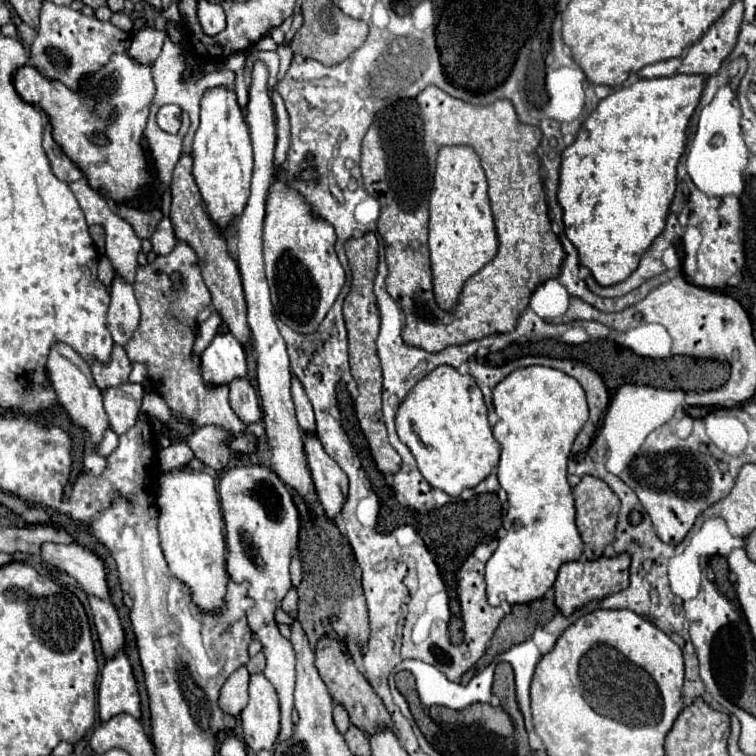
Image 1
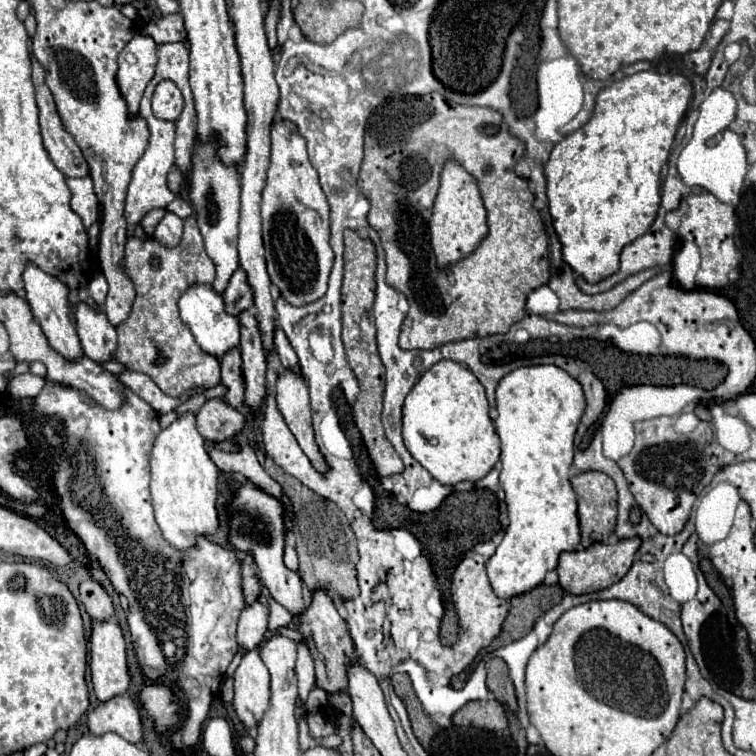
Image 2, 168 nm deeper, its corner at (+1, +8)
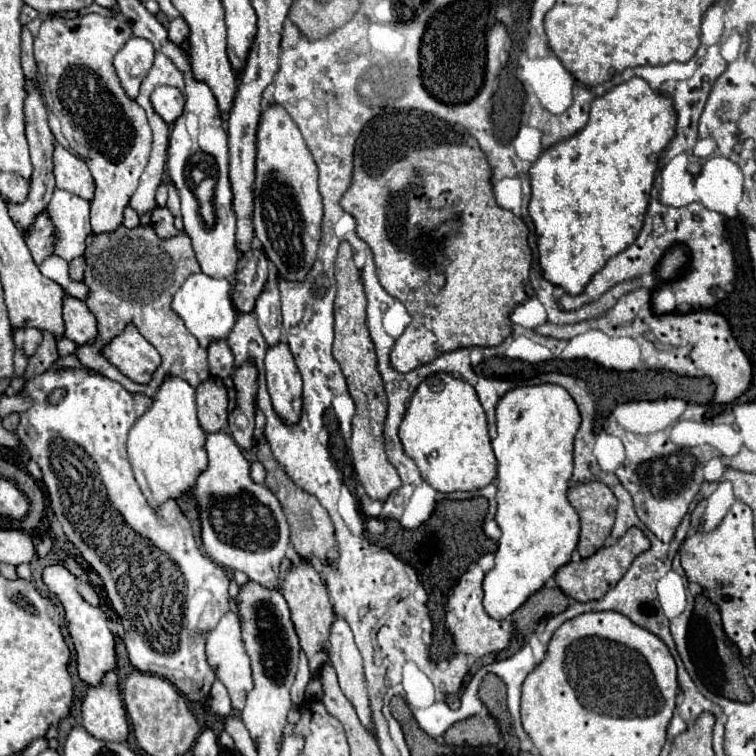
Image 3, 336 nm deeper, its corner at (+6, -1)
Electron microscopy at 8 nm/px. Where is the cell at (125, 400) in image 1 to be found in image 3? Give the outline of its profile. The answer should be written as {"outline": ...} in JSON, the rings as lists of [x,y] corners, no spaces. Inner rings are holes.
{"outline":[[[23,328],[23,330],[15,330],[13,332],[13,338],[15,338],[15,346],[21,348],[27,356],[33,356],[35,350],[39,348],[41,344],[41,332],[37,328]]]}

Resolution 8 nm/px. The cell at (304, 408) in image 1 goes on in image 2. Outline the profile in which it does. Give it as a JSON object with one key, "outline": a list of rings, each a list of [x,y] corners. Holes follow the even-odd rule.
{"outline":[[[276,327],[276,335],[274,335],[274,347],[276,353],[284,365],[284,369],[294,369],[294,373],[300,373],[300,365],[298,365],[298,357],[294,353],[294,349],[290,347],[284,331],[280,327]]]}

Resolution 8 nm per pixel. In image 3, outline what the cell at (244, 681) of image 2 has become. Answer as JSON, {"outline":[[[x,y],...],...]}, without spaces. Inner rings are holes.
{"outline":[[[227,612],[219,624],[215,628],[209,630],[209,634],[205,634],[205,654],[207,654],[207,662],[209,666],[215,668],[217,680],[221,680],[231,696],[231,704],[235,710],[243,710],[245,706],[245,698],[253,688],[253,678],[251,678],[251,660],[243,648],[243,640],[241,640],[241,626],[239,626],[239,618],[233,612]]]}

